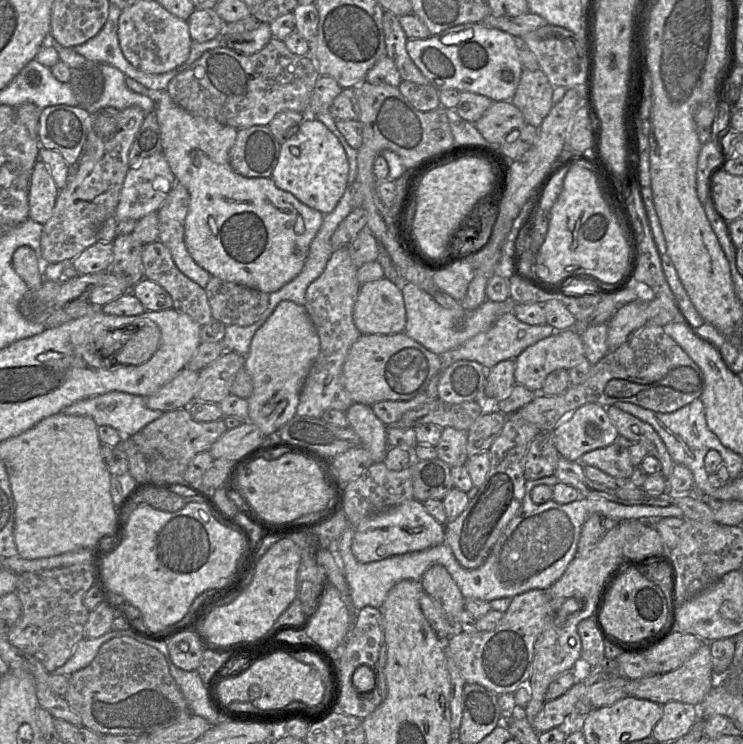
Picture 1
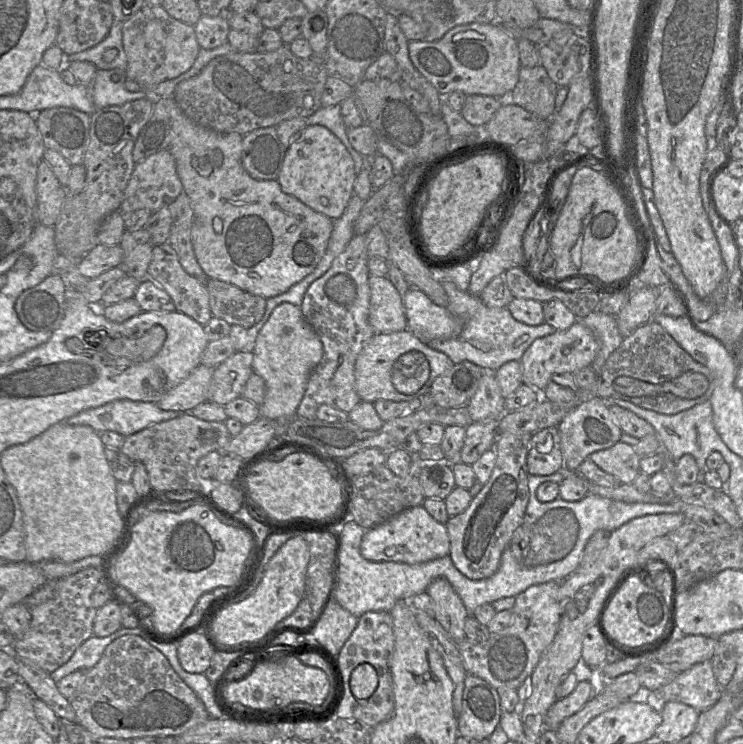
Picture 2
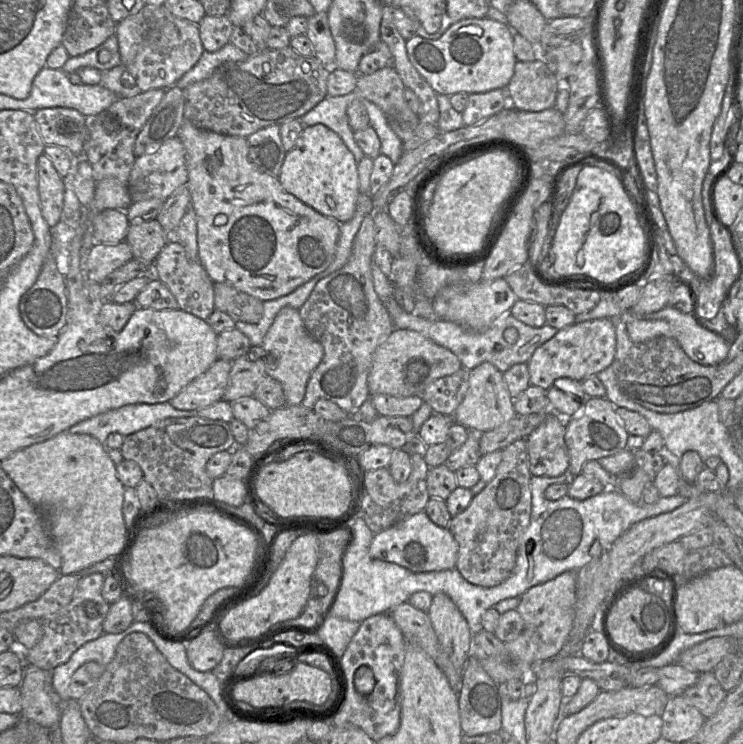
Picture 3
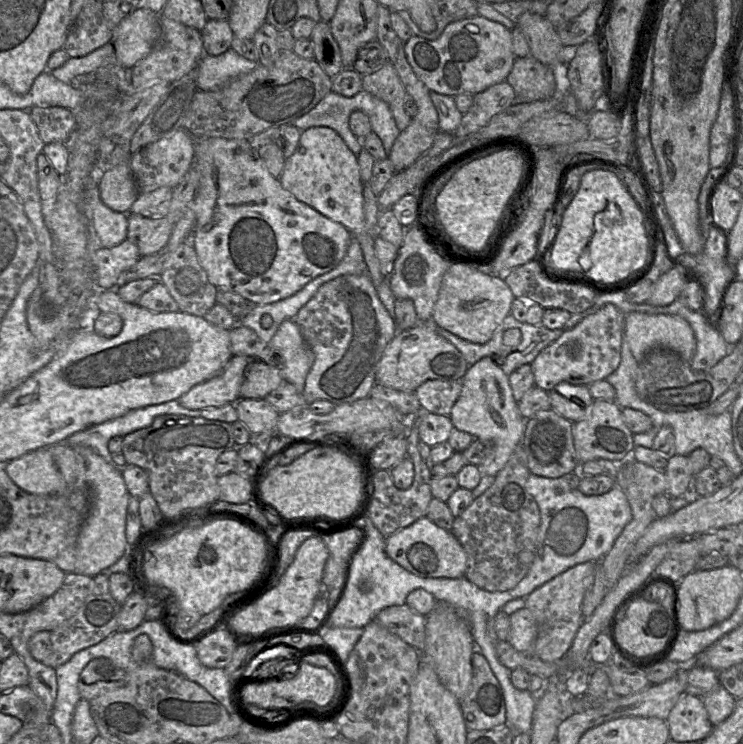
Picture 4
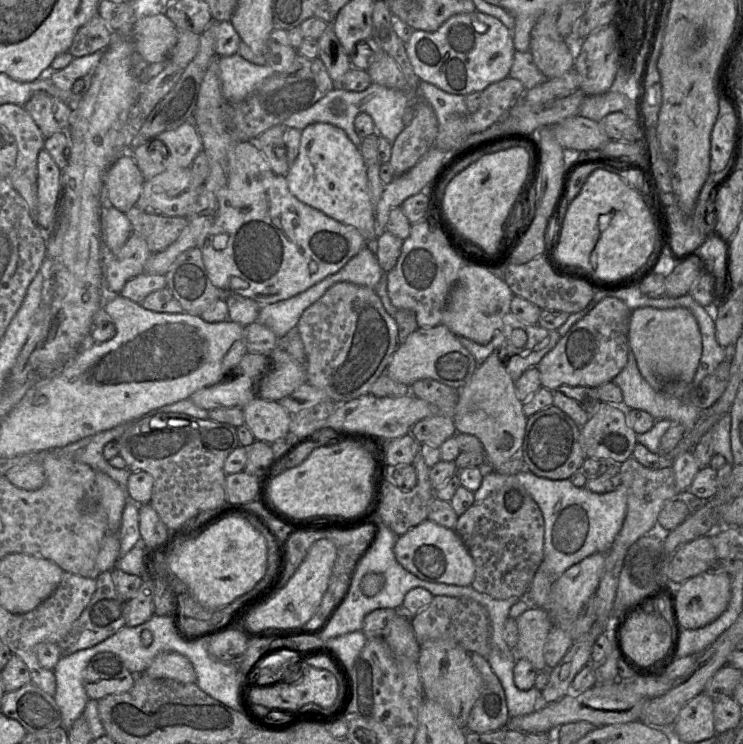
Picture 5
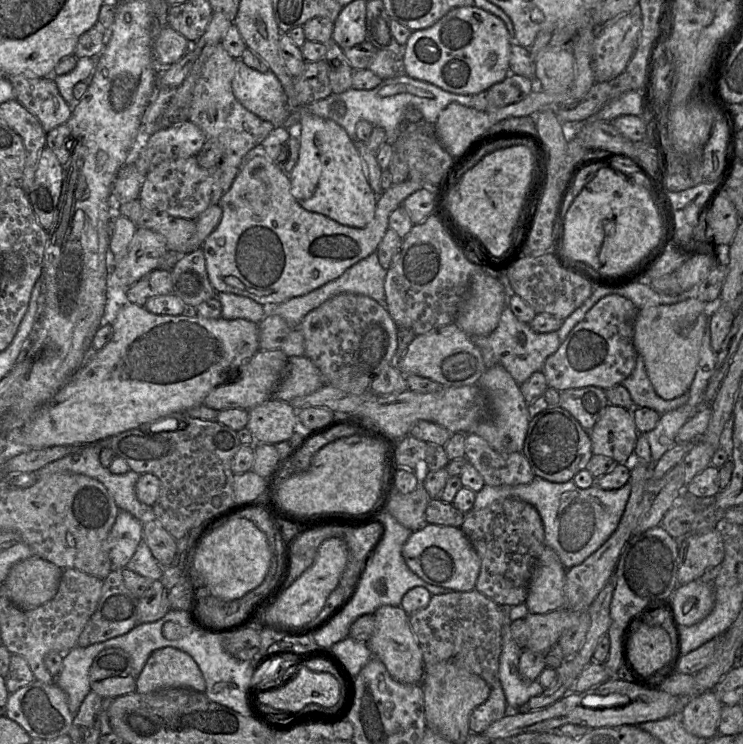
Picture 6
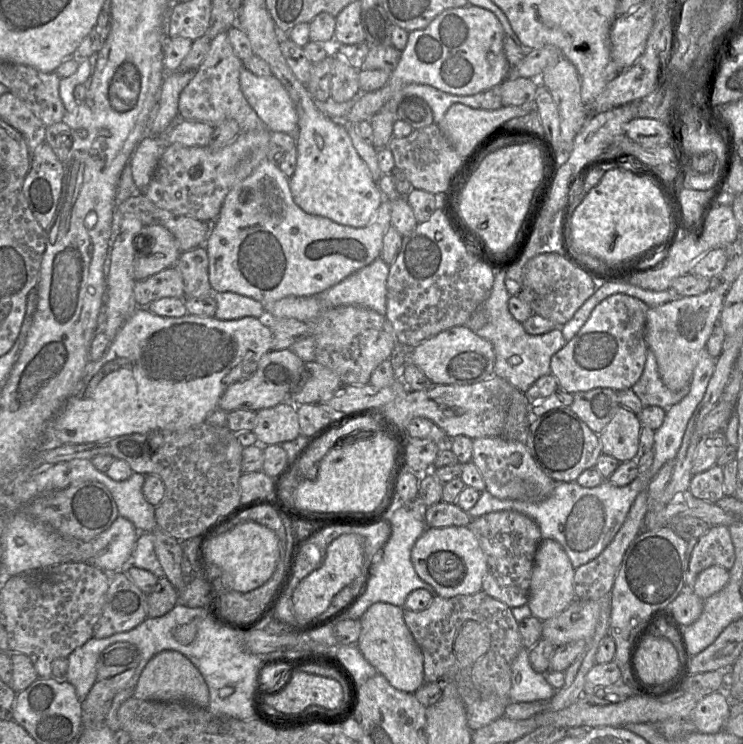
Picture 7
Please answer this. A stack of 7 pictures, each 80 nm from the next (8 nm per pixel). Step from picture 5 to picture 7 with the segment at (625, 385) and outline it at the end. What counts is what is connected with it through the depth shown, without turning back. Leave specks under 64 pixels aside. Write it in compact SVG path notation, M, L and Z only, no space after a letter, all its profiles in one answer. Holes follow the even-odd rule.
M648 348L643 373L631 390L638 396L644 407L659 406L667 411L688 395L690 385L679 391L668 389L661 380L656 357Z

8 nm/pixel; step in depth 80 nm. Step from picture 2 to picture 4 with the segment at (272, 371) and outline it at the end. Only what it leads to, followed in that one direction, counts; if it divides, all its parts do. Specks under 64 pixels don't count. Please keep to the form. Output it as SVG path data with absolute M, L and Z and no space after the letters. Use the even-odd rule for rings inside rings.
M293 319L283 321L267 345L283 356L283 366L280 368L283 381L291 383L303 393L315 357L296 322Z

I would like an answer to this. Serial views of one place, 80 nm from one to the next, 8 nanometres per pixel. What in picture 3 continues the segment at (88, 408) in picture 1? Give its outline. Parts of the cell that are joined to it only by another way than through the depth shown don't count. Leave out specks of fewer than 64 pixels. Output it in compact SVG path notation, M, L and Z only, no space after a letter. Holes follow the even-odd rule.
M170 402L130 404L101 413L72 426L71 434L84 434L97 439L104 447L109 434L128 436L167 418L197 417L199 410L178 410Z

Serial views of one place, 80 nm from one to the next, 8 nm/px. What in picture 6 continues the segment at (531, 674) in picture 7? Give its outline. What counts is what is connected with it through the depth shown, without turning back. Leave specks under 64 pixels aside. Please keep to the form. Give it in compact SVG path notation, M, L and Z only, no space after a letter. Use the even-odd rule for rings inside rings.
M511 630L502 638L498 678L503 688L509 710L516 711L532 697L542 694L544 688L538 680L524 681L519 674L522 650L515 643Z

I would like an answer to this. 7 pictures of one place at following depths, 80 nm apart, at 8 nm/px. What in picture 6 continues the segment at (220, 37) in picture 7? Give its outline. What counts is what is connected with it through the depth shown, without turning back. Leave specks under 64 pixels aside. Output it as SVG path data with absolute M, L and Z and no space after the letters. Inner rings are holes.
M218 44L212 55L207 59L202 74L198 79L190 107L189 120L197 125L207 139L217 139L222 146L220 163L214 168L214 183L209 207L195 220L196 231L187 243L188 253L202 248L205 239L213 232L221 220L222 196L231 187L240 167L245 160L255 152L260 151L260 145L272 132L275 126L259 118L247 110L234 96L232 80L235 74L236 59Z

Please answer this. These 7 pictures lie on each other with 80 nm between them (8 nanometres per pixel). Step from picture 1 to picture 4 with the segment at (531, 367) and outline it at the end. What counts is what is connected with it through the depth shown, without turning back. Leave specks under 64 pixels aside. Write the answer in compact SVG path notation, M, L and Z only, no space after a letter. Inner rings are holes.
M609 303L594 314L584 318L574 328L563 331L562 335L544 348L530 364L534 374L535 386L550 391L561 383L589 385L595 381L606 379L618 368L621 361L625 315L615 305Z

